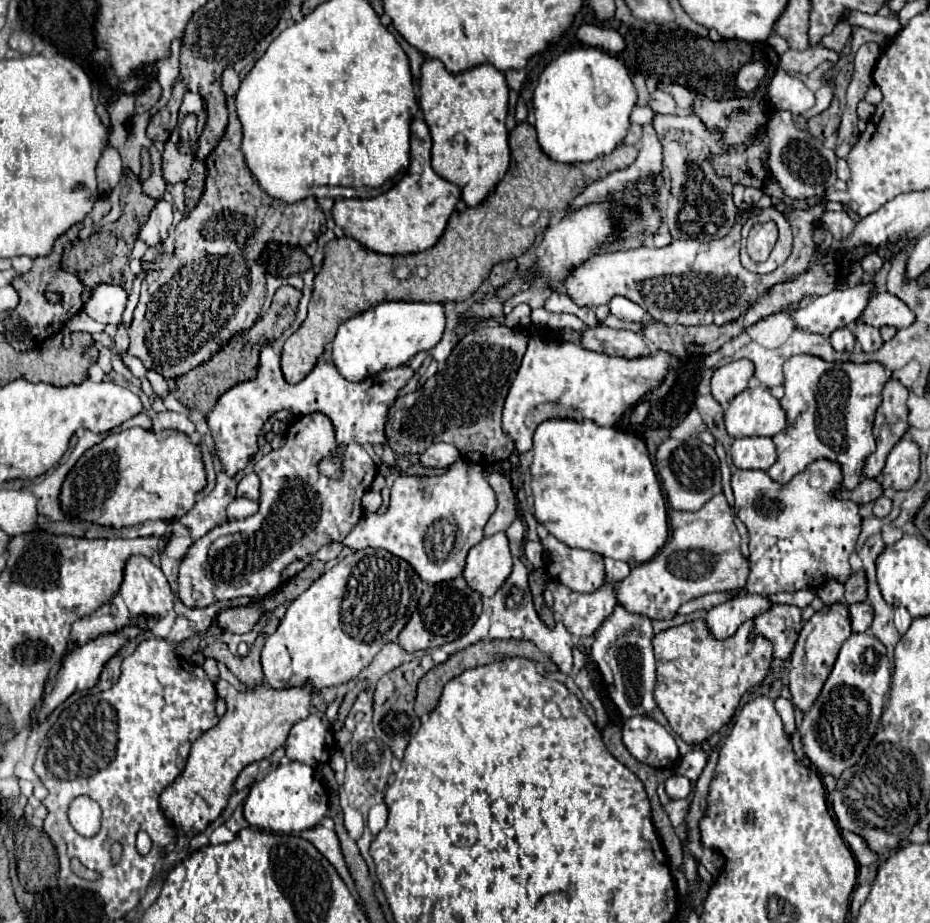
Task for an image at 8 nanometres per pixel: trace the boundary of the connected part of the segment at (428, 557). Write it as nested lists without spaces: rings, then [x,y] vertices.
[[[460,458],[442,476],[400,476],[392,486],[388,512],[364,514],[342,544],[348,546],[352,552],[364,548],[386,548],[390,554],[412,564],[416,574],[426,584],[440,584],[444,580],[454,580],[456,576],[462,574],[466,554],[472,546],[476,546],[484,538],[482,530],[494,510],[496,510],[496,496],[490,484],[486,482],[482,466]]]

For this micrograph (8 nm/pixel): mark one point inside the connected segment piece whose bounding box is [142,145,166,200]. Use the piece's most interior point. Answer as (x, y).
(154, 186)

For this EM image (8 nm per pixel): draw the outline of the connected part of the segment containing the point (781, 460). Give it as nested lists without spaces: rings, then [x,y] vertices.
[[[806,354],[788,358],[784,362],[786,394],[780,400],[788,428],[772,436],[778,448],[778,460],[768,470],[768,476],[780,484],[788,484],[788,480],[800,474],[812,460],[828,458],[842,466],[844,488],[856,488],[856,484],[860,484],[864,458],[876,450],[872,422],[886,380],[886,372],[878,362],[836,364]]]

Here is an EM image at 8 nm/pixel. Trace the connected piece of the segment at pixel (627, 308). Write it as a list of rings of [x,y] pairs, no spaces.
[[[614,296],[608,306],[610,306],[610,314],[626,324],[640,324],[648,318],[648,314],[638,304],[634,304],[624,296]]]

